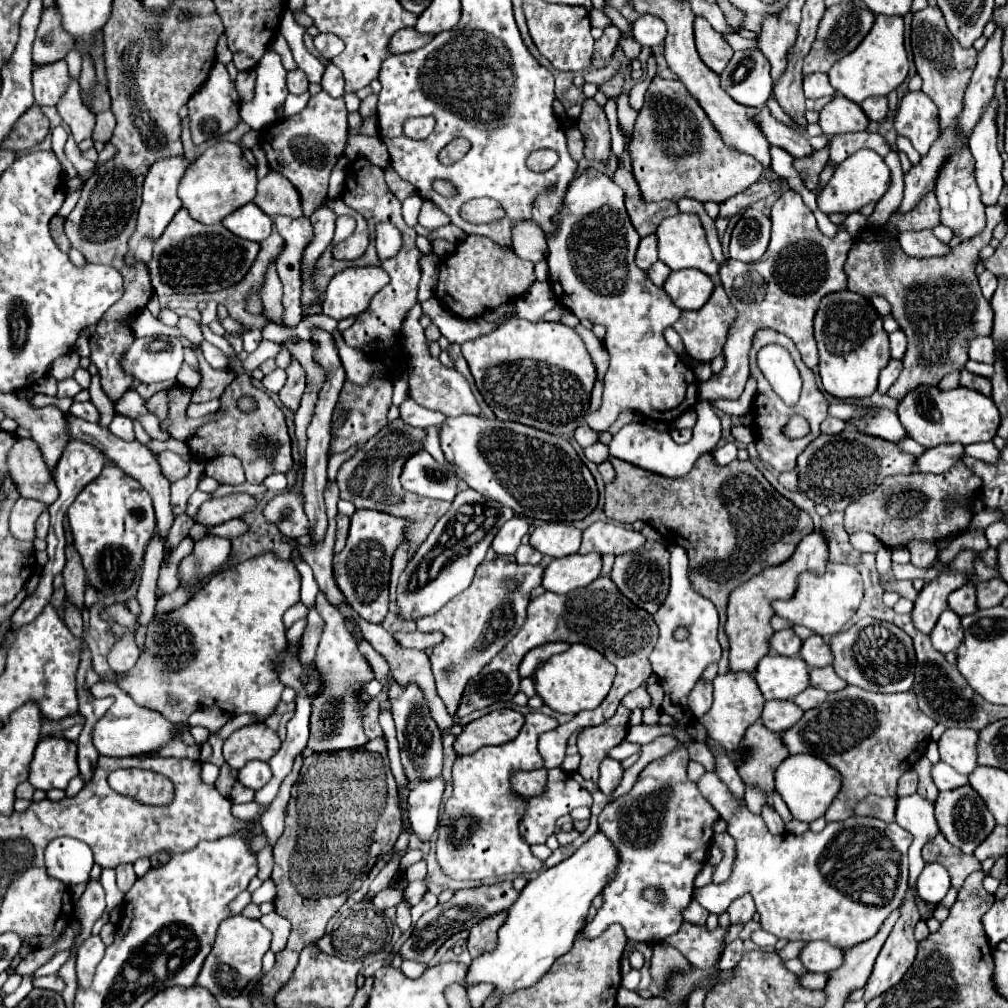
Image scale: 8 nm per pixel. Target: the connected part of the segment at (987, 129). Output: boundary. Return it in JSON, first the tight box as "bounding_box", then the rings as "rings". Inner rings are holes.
{"bounding_box":[969,99,1005,205],"rings":[[[993,99],[973,129],[973,135],[969,139],[969,149],[975,157],[975,179],[981,191],[981,203],[987,205],[997,205],[997,197],[1005,185],[1001,177],[1003,169],[1003,159],[999,157],[997,151],[997,125],[995,125],[995,111],[997,111],[997,101]]]}

